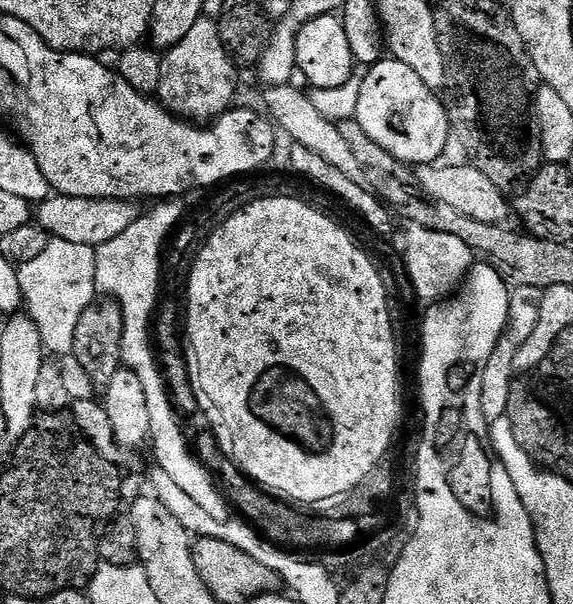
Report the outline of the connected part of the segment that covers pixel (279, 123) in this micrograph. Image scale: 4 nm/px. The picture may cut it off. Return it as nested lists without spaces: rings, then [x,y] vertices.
[[[272,85],[267,90],[268,92],[264,95],[264,103],[269,111],[267,114],[283,134],[285,131],[292,138],[293,144],[310,149],[310,153],[318,153],[318,157],[323,157],[329,165],[334,165],[334,169],[346,173],[350,181],[363,187],[369,186],[366,169],[362,169],[358,156],[350,150],[348,142],[342,138],[339,126],[322,117],[322,113],[318,113],[318,108],[315,107],[312,96],[307,90],[299,91],[296,85]]]

